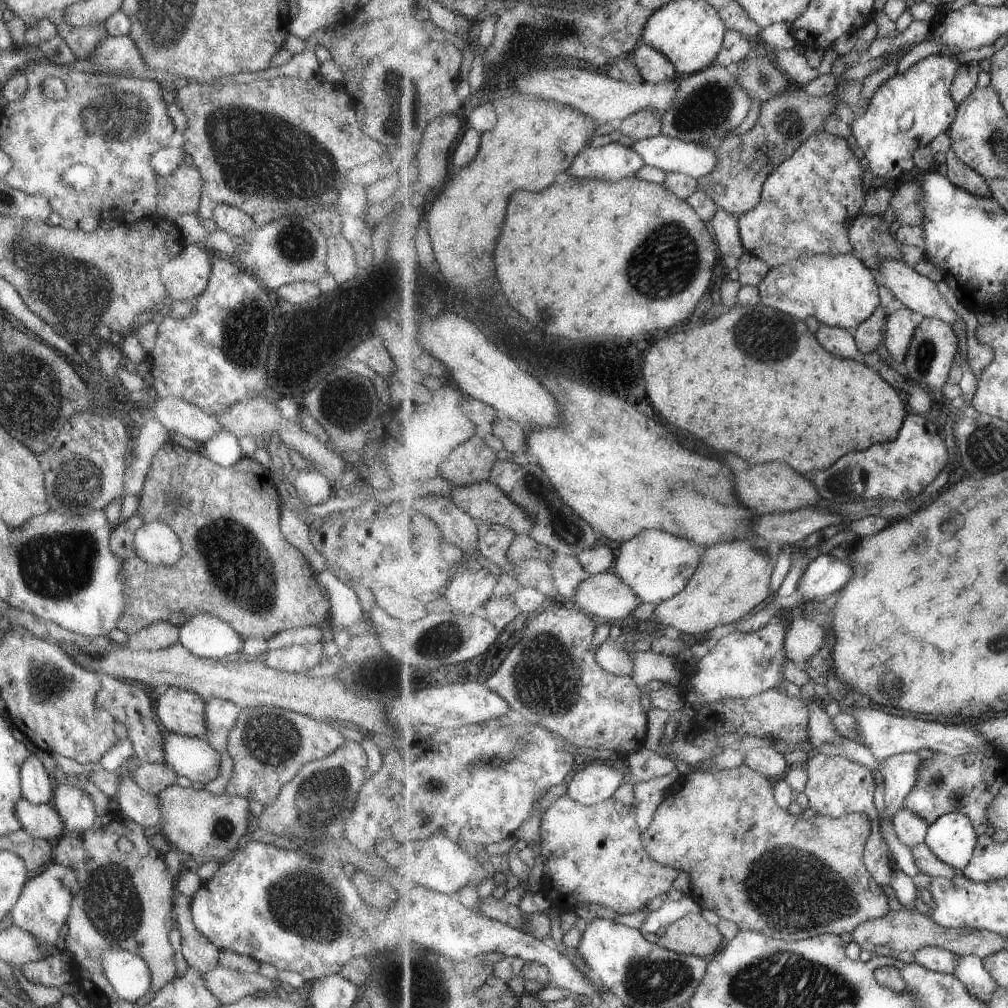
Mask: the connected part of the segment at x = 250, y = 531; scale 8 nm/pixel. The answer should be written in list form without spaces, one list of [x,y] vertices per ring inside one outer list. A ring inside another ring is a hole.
[[[169,439],[155,454],[152,456],[147,474],[145,475],[141,490],[138,492],[138,506],[128,519],[121,519],[119,524],[110,530],[108,536],[109,550],[119,561],[120,578],[125,582],[126,601],[123,605],[122,616],[116,622],[116,628],[125,632],[132,633],[148,624],[154,622],[168,622],[173,626],[181,626],[188,618],[194,614],[205,613],[217,617],[221,622],[228,624],[243,640],[248,638],[264,638],[267,640],[270,636],[277,634],[285,629],[294,629],[302,626],[318,625],[319,622],[327,621],[328,618],[328,600],[322,595],[322,592],[315,586],[314,574],[306,561],[306,558],[294,546],[291,546],[283,536],[281,536],[278,516],[280,513],[280,502],[276,491],[276,484],[273,483],[272,476],[268,471],[264,460],[261,457],[249,458],[241,457],[235,464],[228,467],[222,467],[208,458],[205,458],[197,451],[186,450],[179,444]],[[170,491],[176,491],[178,503],[172,505],[168,496]],[[151,521],[165,523],[180,540],[181,556],[169,567],[161,567],[141,561],[134,553],[133,535],[134,532],[142,525]]]

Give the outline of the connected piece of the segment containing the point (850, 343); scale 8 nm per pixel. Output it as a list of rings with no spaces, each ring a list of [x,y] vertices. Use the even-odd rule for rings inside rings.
[[[820,324],[815,334],[819,342],[827,350],[831,350],[831,354],[854,361],[861,359],[862,352],[857,344],[854,331]]]

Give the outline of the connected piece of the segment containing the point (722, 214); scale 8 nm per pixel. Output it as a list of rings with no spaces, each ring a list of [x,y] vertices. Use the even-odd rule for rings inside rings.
[[[718,208],[715,216],[708,222],[710,231],[714,234],[721,255],[735,255],[740,259],[748,252],[740,233],[739,218]]]

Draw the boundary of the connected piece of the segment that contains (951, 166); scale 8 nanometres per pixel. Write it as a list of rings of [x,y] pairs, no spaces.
[[[949,148],[946,156],[947,177],[951,179],[951,182],[979,197],[989,198],[992,196],[988,180],[967,166],[962,160],[959,160],[952,148]]]

